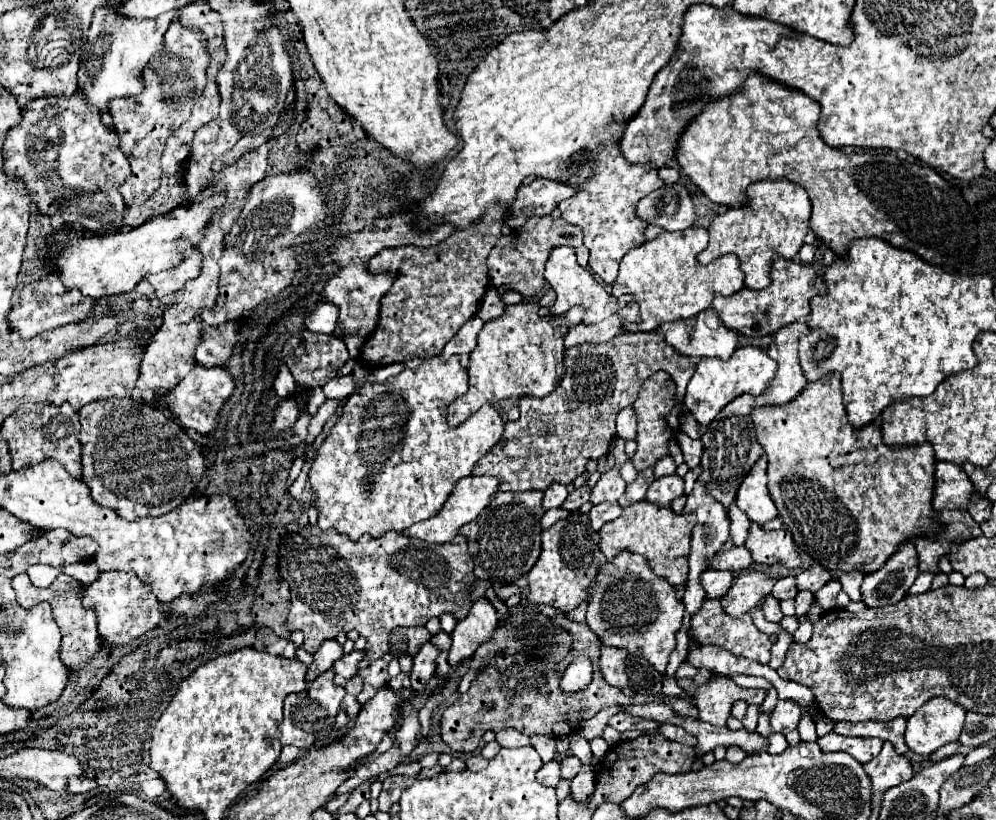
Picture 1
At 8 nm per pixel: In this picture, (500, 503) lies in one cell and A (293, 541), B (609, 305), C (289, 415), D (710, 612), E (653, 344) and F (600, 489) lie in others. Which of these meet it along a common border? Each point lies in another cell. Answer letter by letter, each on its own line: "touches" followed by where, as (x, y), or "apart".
A: touches (473, 560)
B: apart
C: apart
D: apart
E: touches (521, 491)
F: apart

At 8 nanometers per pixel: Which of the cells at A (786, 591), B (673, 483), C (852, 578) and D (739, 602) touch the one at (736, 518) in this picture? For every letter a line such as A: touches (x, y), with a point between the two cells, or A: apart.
A: apart
B: apart
C: apart
D: apart

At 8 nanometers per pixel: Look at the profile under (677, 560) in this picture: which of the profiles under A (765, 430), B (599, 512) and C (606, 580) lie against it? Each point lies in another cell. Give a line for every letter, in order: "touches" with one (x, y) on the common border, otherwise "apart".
A: apart
B: touches (611, 520)
C: touches (647, 564)

